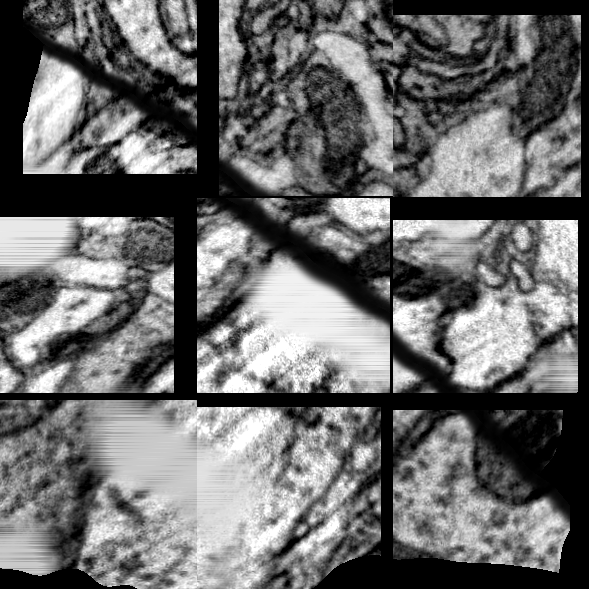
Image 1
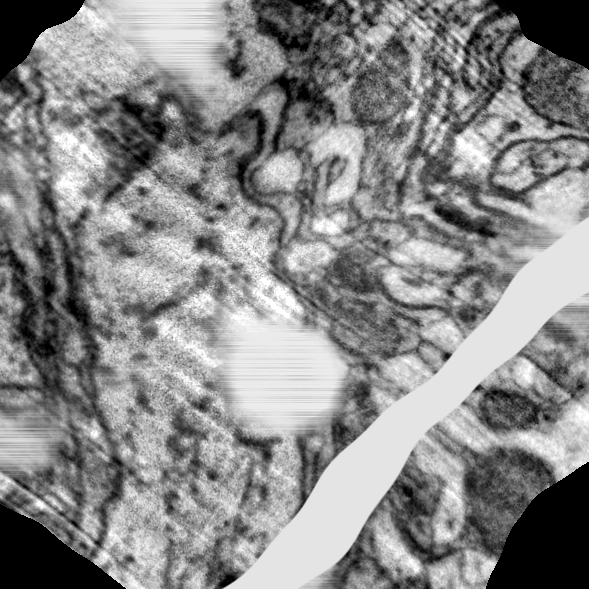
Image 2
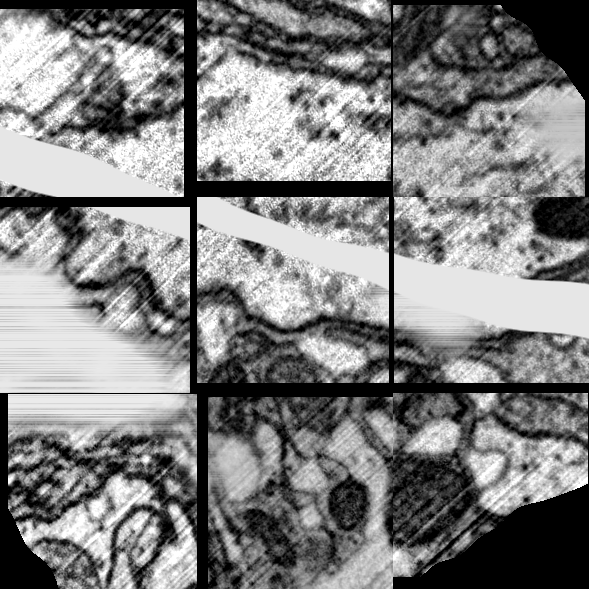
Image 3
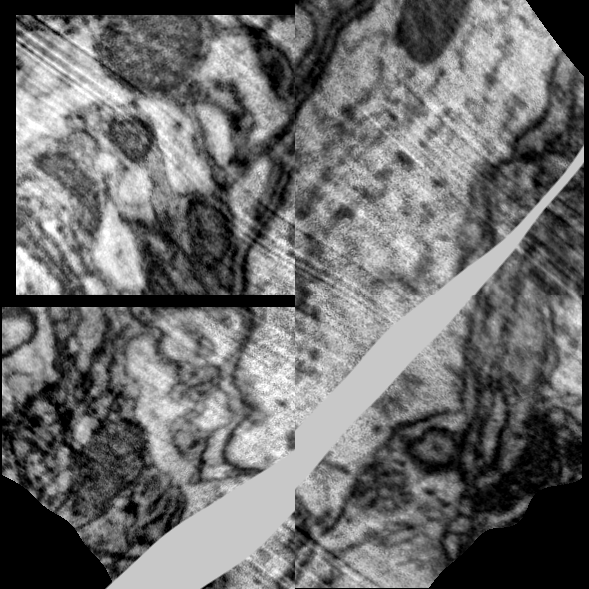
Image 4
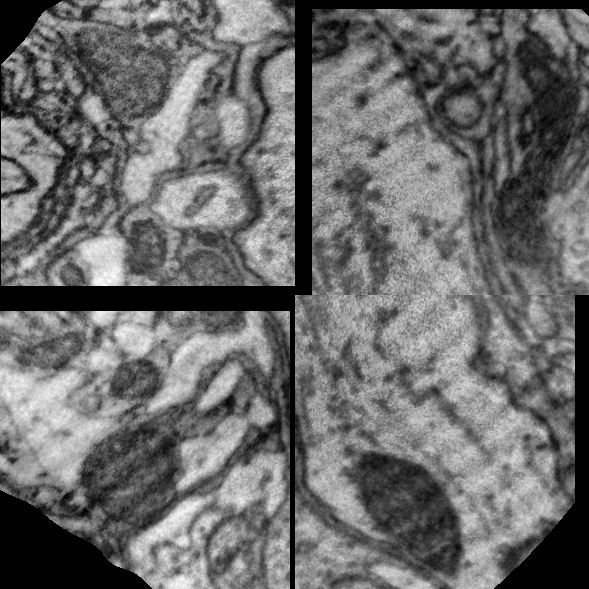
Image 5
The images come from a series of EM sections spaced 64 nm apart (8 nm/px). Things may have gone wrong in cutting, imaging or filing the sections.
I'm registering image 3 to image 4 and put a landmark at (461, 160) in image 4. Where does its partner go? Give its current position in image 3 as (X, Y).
(445, 143)

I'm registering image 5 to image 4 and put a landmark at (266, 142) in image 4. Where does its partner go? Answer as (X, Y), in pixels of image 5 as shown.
(266, 392)

